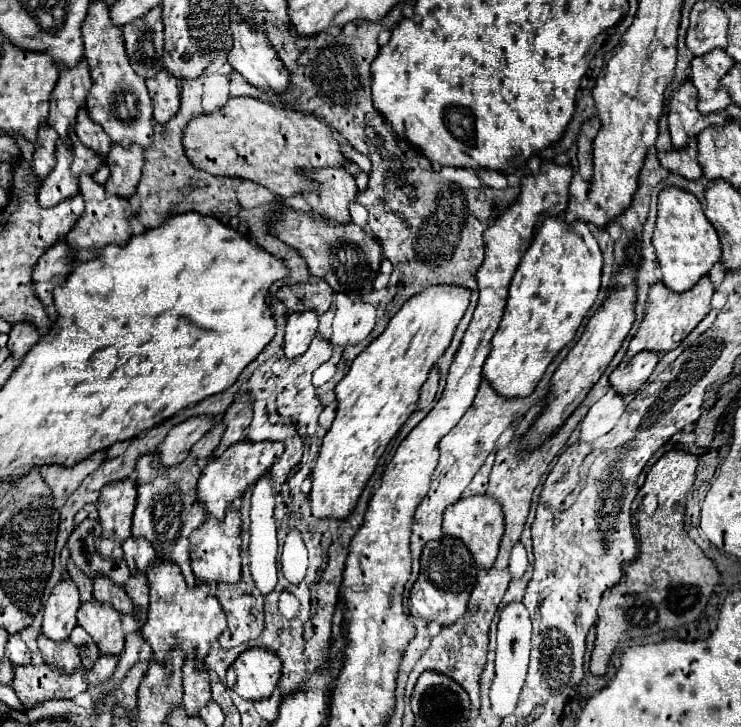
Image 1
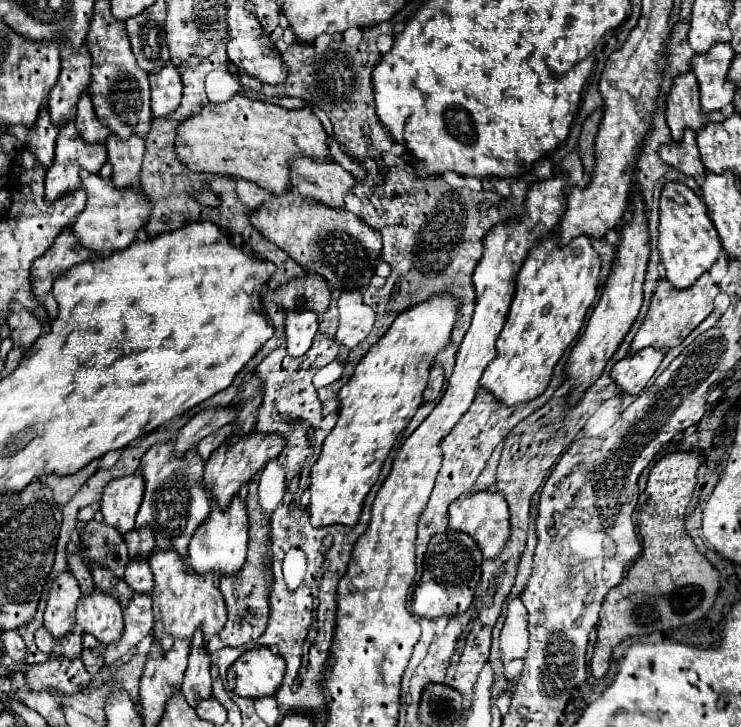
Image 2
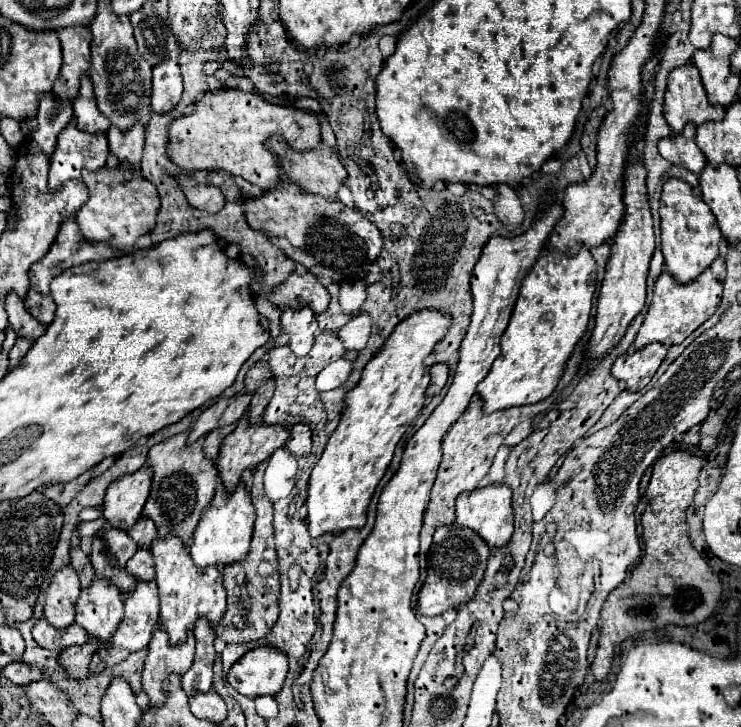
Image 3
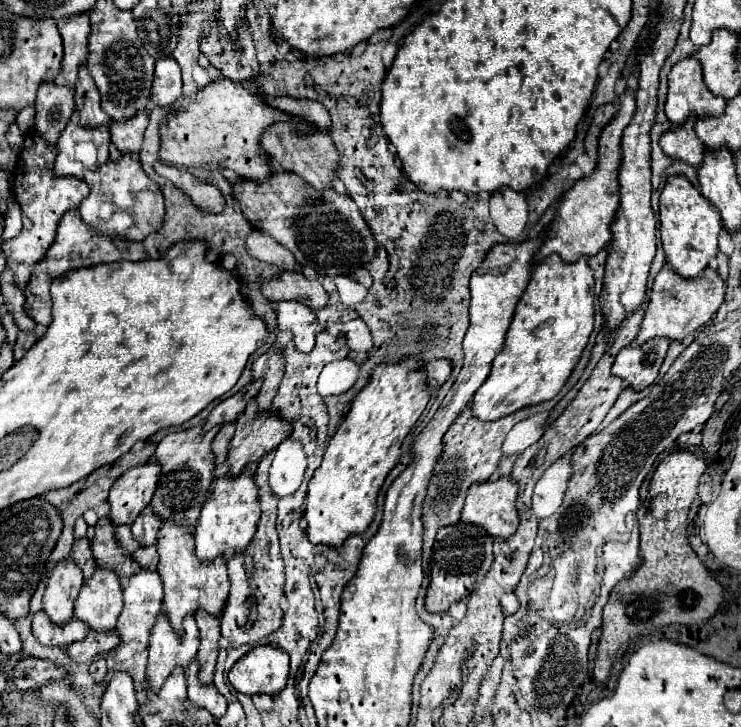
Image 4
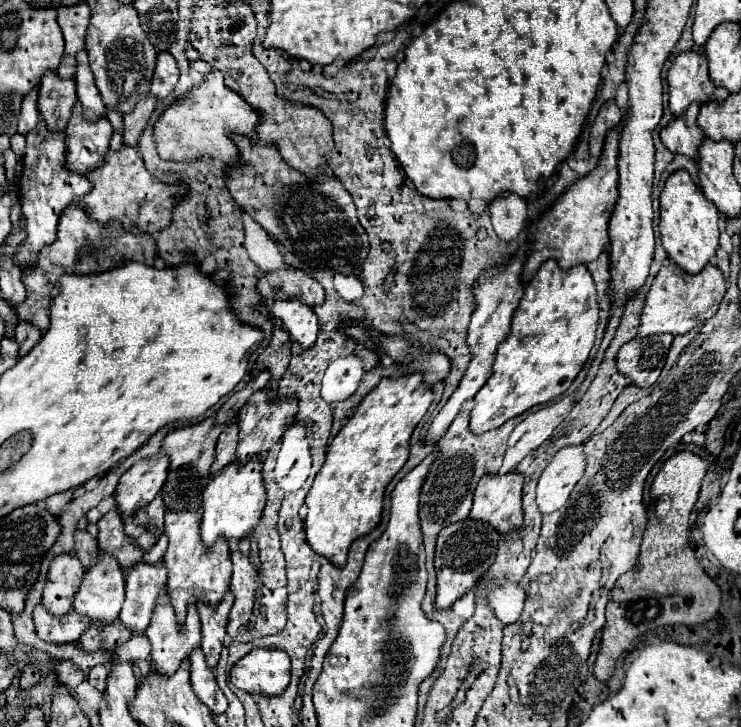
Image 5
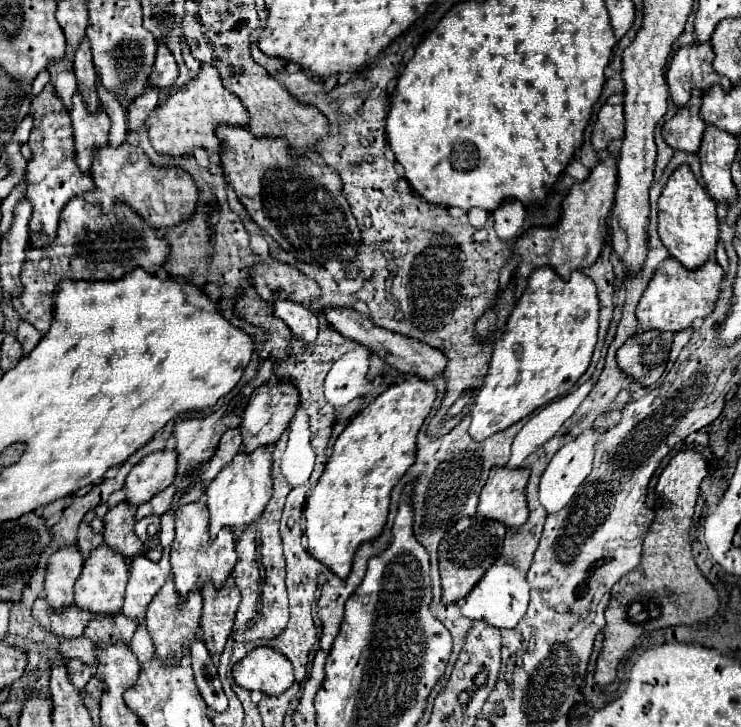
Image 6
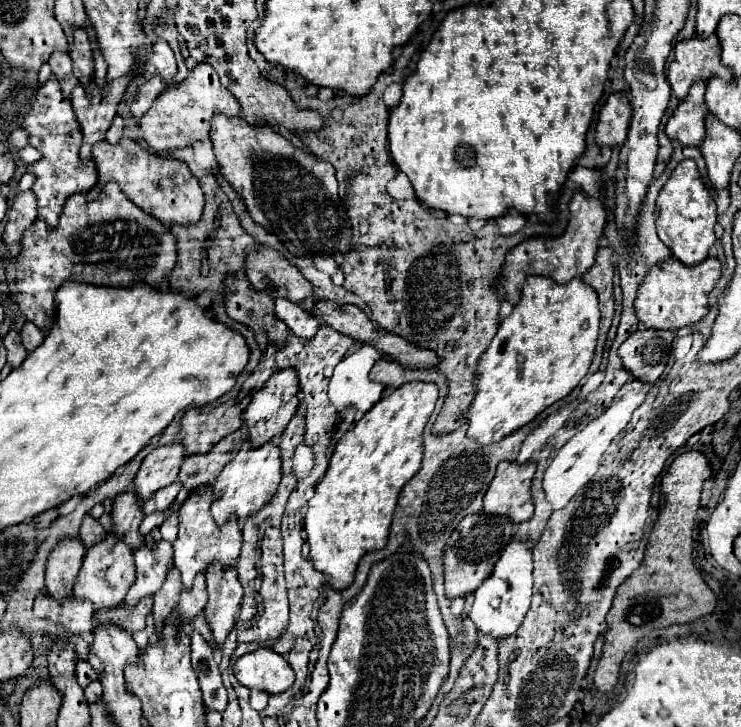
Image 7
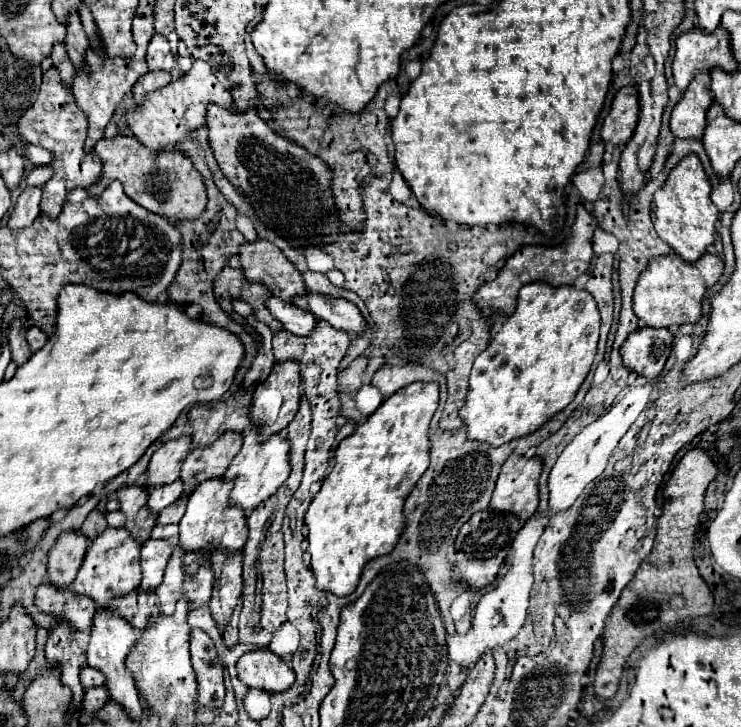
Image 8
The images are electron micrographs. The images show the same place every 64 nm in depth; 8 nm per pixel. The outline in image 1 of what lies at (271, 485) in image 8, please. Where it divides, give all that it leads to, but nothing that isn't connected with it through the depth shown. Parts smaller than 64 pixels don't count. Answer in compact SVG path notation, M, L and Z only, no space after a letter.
M230 508L224 520L208 518L190 540L190 560L200 584L236 584L240 582L240 514Z

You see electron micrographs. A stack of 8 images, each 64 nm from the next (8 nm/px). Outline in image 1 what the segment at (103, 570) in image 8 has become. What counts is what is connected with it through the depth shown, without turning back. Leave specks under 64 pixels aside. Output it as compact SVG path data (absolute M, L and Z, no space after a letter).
M94 600L88 602L88 604L82 604L80 610L78 610L78 624L94 638L94 642L100 648L100 654L106 654L106 656L120 656L122 654L122 650L124 650L124 630L120 626L120 614L114 608L100 606Z

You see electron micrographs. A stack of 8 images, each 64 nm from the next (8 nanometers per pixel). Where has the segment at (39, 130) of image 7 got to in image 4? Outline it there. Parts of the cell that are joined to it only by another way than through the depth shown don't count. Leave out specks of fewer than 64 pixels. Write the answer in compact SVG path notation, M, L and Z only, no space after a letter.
M36 132L26 134L24 148L22 148L22 152L18 156L18 164L12 172L12 192L14 192L16 202L20 204L24 226L16 238L2 242L2 252L6 256L6 270L10 270L16 278L30 278L32 266L44 258L46 250L54 242L60 218L66 212L76 210L78 204L84 200L84 196L88 196L88 192L90 192L90 188L84 180L52 176L54 158L56 158L56 148L46 146L46 142L40 140L40 136Z

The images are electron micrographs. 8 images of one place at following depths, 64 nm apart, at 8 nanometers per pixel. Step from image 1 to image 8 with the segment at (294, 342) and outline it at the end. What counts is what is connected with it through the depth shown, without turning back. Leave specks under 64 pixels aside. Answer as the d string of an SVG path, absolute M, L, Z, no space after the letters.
M270 298L266 302L266 306L272 312L272 316L282 322L284 330L288 330L296 336L308 336L316 326L316 318L292 302L284 302L280 298Z

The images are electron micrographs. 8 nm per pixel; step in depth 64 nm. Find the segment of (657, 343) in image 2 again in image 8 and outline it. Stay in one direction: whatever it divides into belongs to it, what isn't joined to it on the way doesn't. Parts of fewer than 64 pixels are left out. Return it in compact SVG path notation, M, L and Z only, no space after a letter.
M666 254L650 260L648 268L640 274L634 290L634 312L644 326L670 328L680 324L696 324L702 316L702 300L706 292L718 282L724 272L720 256L708 254L698 262L688 264L678 254Z

